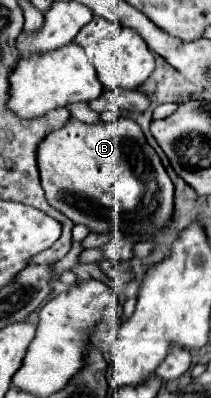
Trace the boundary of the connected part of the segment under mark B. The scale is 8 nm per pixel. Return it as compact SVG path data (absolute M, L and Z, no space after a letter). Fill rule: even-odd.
M120 116L112 124L86 124L70 118L60 130L42 138L38 172L48 204L74 224L88 226L90 232L160 232L174 210L174 184L158 154L146 142L142 128L130 118ZM120 212L136 220L120 220Z

